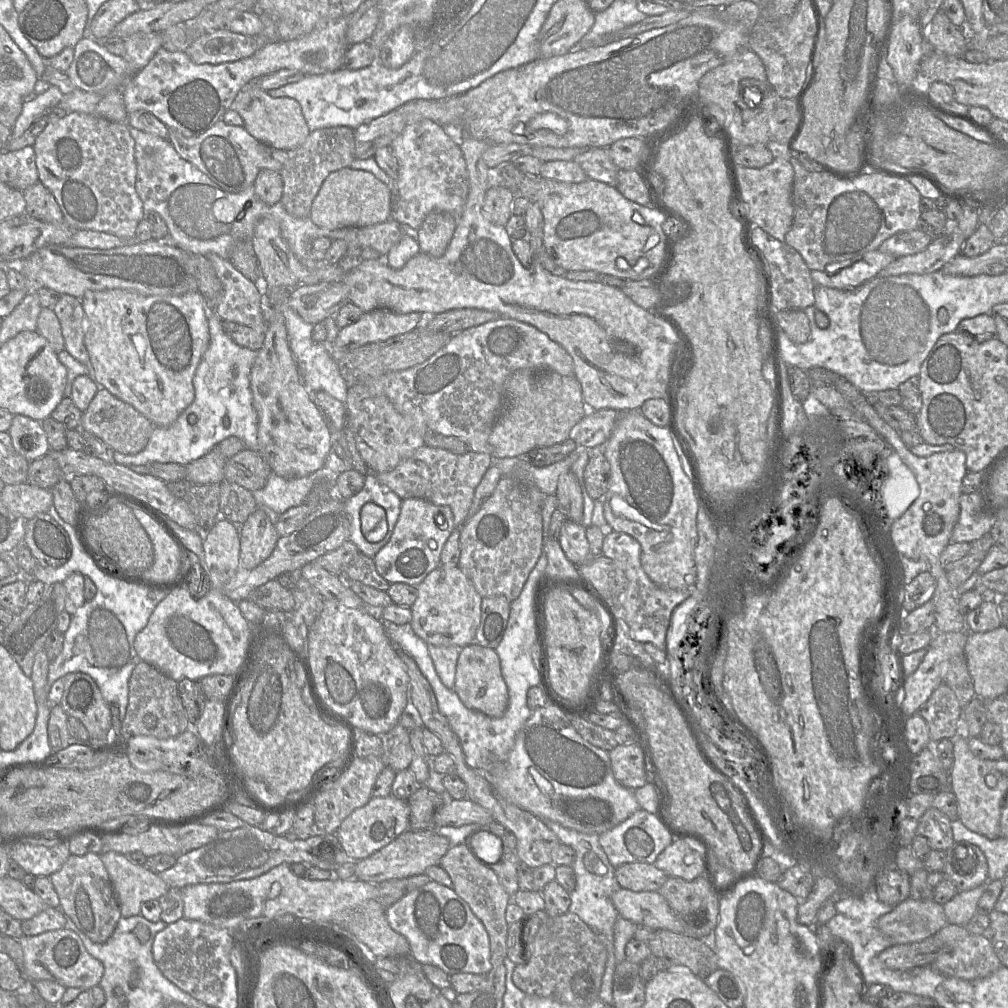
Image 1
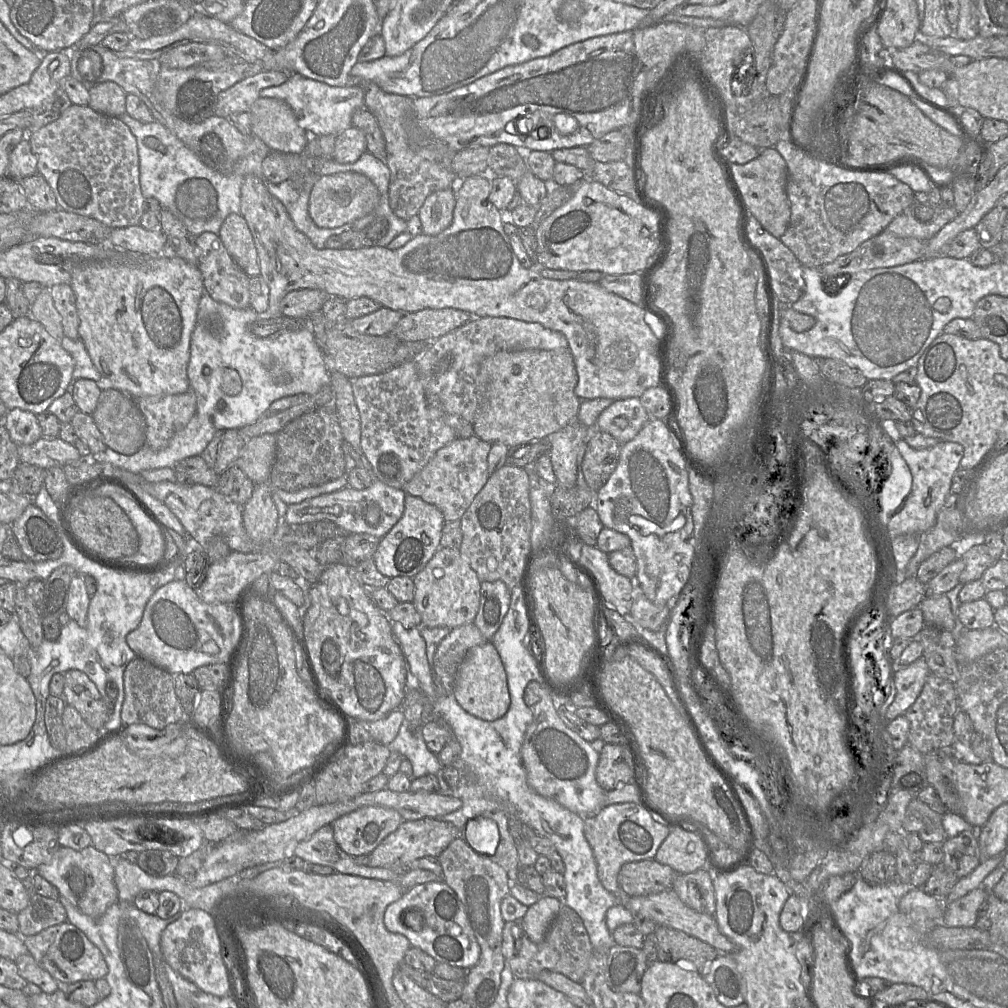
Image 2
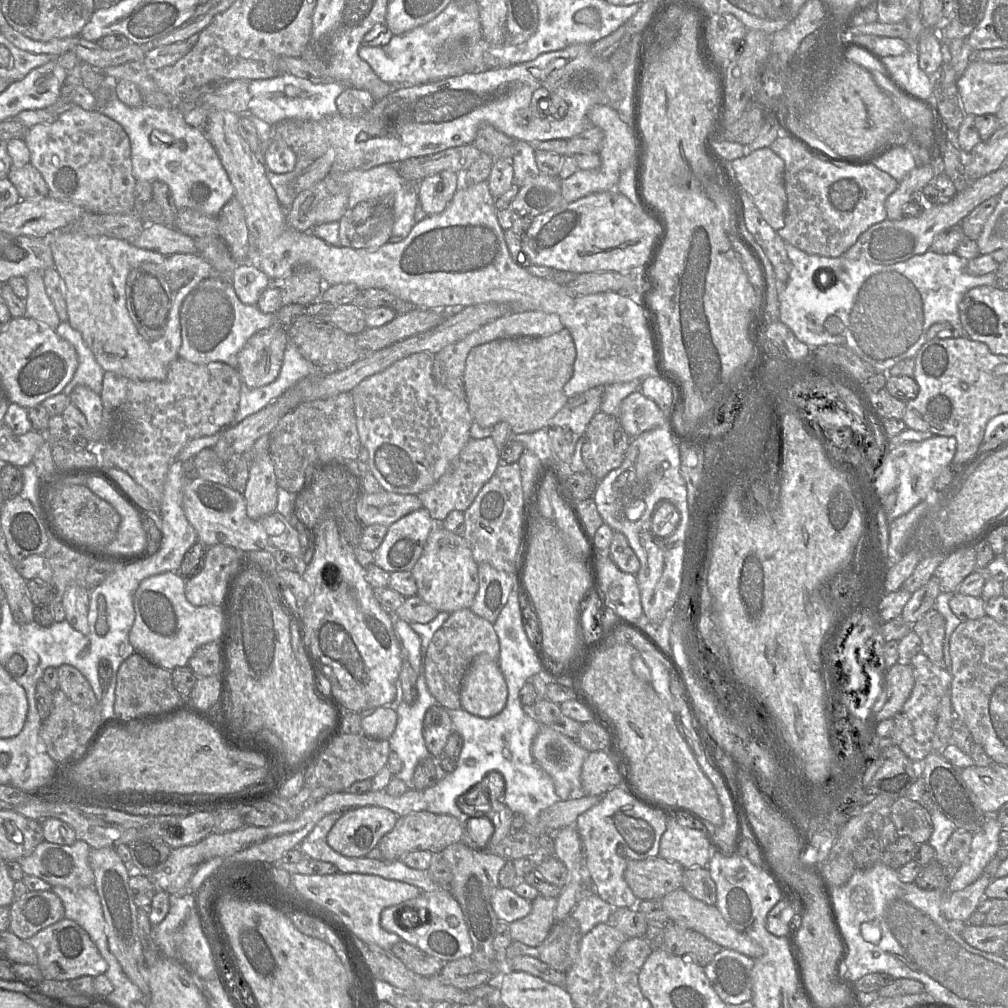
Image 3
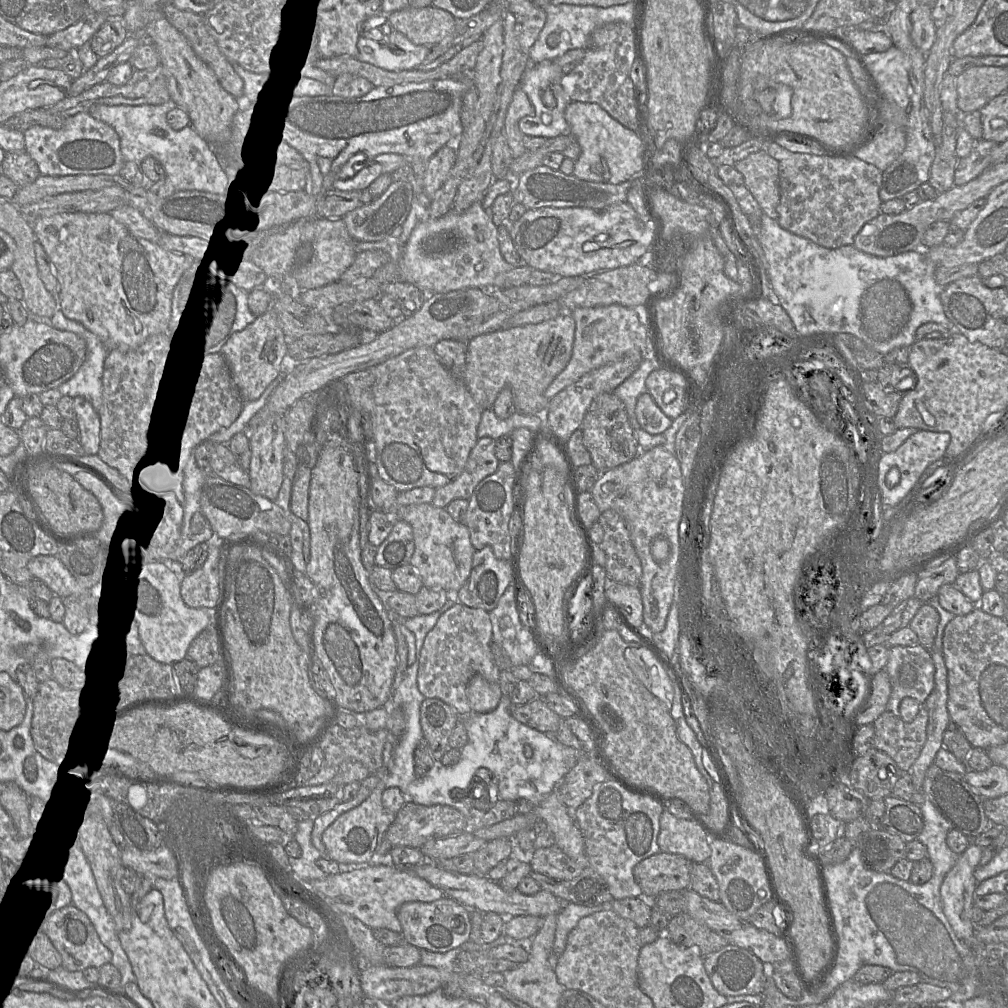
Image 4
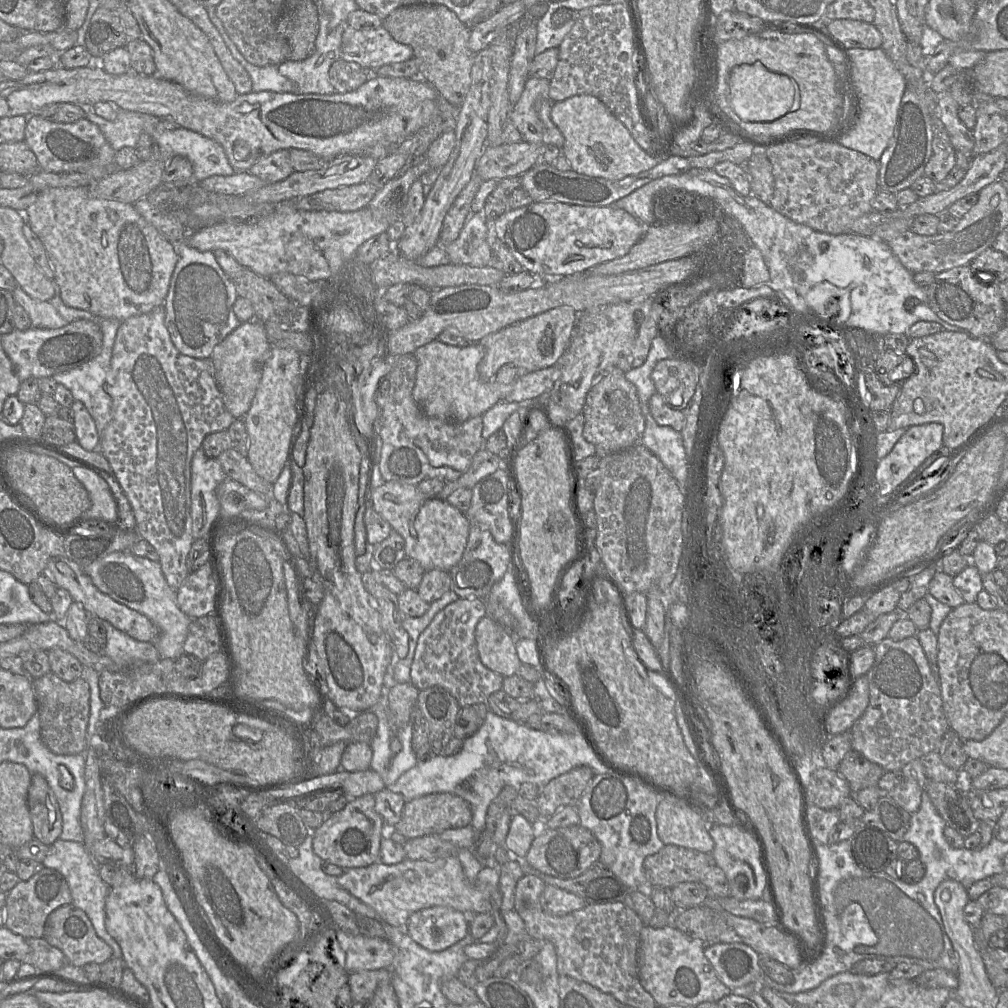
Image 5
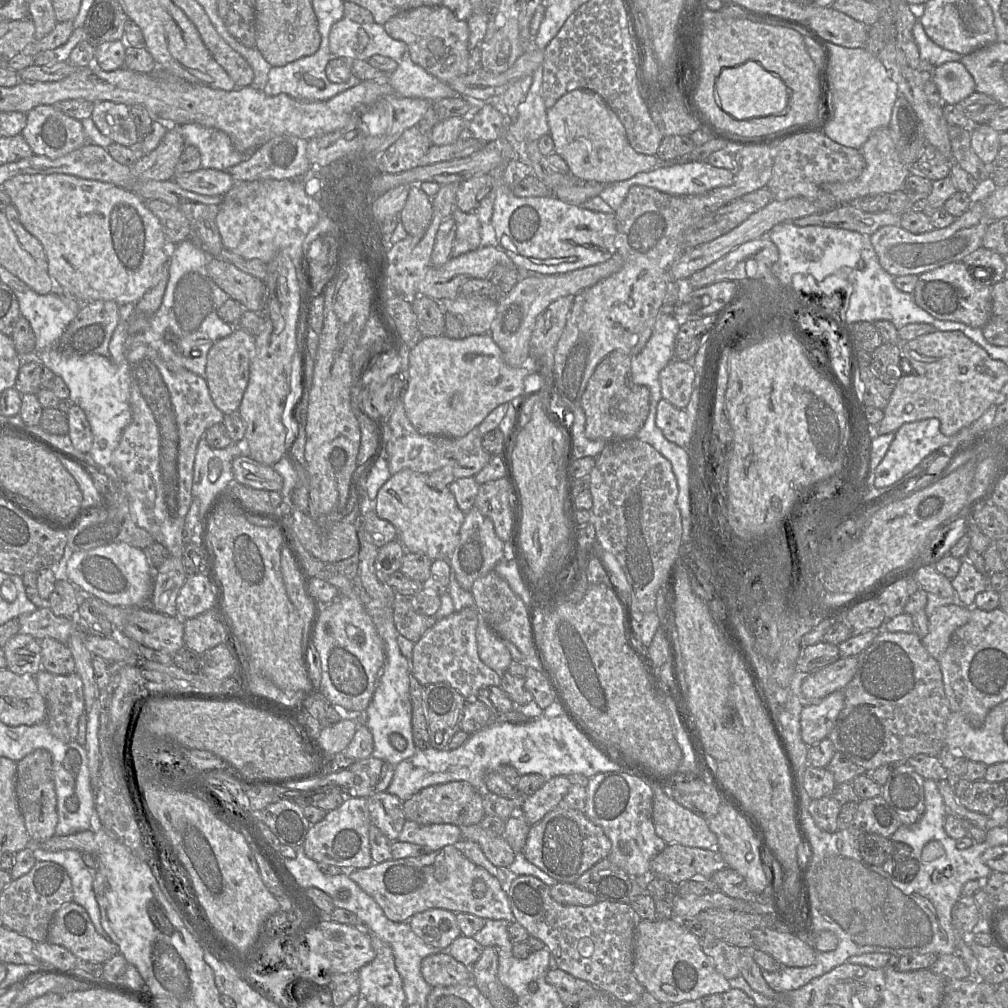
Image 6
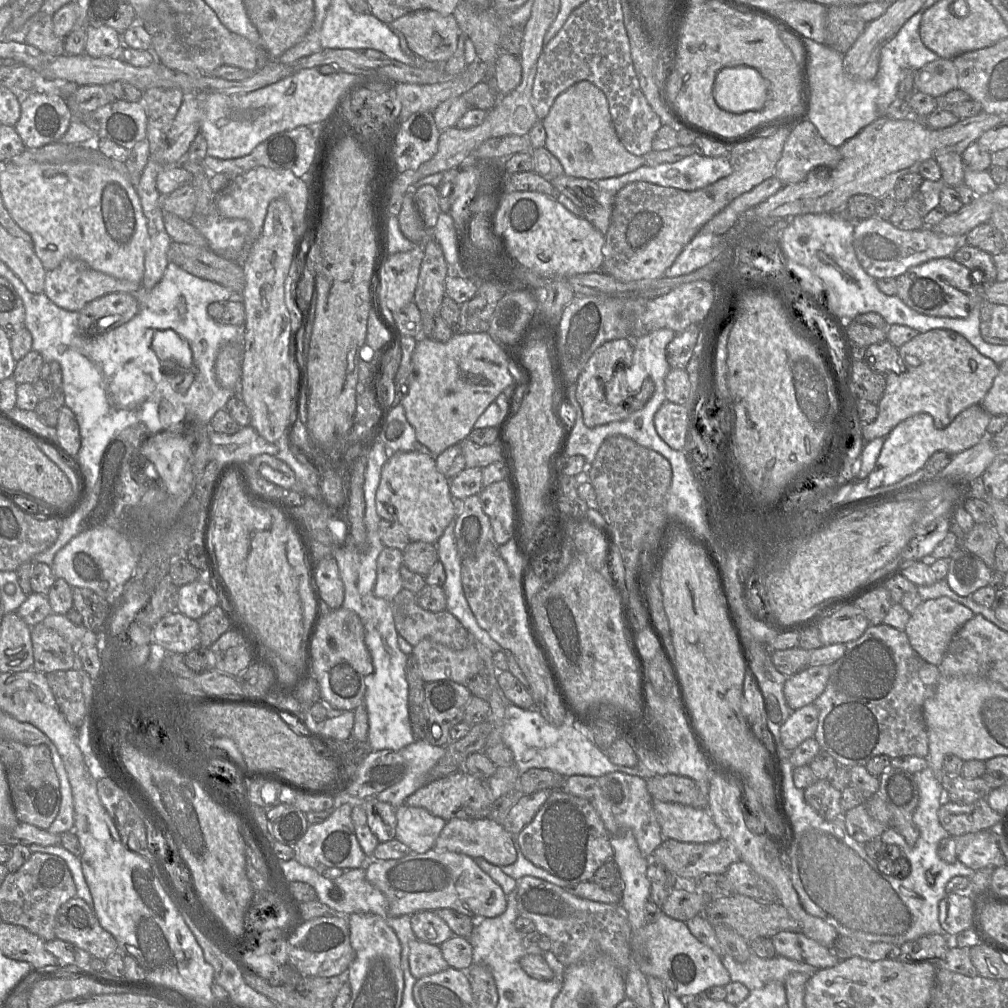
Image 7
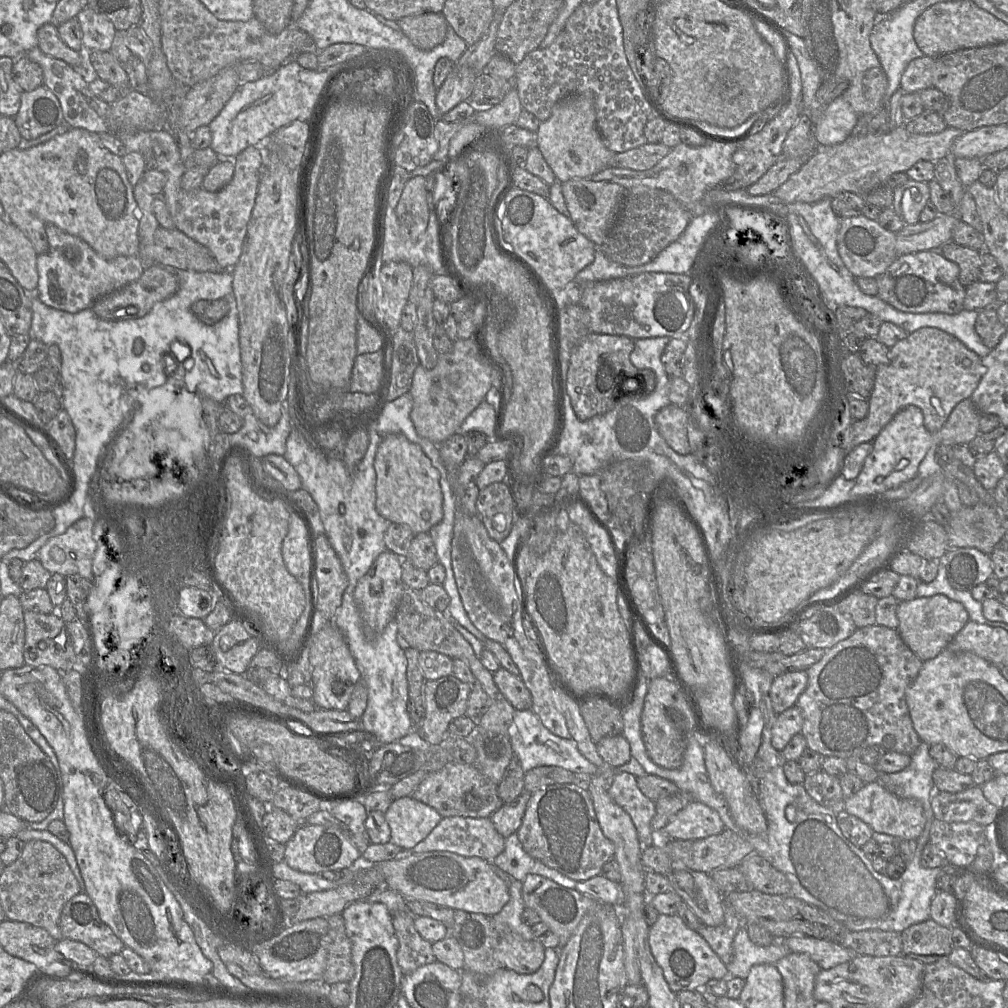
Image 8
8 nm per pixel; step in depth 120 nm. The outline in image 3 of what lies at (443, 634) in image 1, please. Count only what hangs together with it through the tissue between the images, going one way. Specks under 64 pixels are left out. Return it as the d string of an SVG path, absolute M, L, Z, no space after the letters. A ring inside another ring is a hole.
M436 523L423 552L411 570L417 584L417 594L439 612L453 613L471 607L478 591L478 564L463 536L456 535Z

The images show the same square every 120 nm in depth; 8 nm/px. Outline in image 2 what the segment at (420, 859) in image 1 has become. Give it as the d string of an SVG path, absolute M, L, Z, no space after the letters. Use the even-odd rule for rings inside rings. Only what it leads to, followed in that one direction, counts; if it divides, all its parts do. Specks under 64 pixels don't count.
M437 818L404 820L400 826L369 854L369 866L384 867L399 874L412 869L412 863L422 857L438 857L459 836L459 829L450 822Z

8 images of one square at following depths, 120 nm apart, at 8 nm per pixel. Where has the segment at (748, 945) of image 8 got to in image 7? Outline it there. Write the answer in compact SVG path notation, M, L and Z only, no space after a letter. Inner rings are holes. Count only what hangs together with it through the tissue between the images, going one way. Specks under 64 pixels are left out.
M750 953L746 962L738 962L729 955L721 957L731 982L739 982L749 991L760 989L772 981L782 982L794 972L812 975L816 969L808 964L776 955L771 959L763 959L755 953Z

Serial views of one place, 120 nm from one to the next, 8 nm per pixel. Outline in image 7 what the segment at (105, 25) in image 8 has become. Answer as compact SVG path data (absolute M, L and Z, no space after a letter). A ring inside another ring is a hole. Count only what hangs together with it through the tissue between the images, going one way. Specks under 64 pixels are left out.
M108 26L86 27L85 53L94 58L115 57L123 45L121 35Z

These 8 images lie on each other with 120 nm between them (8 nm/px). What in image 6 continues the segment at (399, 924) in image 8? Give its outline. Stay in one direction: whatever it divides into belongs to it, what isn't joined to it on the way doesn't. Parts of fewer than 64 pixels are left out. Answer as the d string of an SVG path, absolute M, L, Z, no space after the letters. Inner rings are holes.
M446 953L427 956L422 960L420 966L424 980L432 988L456 984L472 984L470 968Z

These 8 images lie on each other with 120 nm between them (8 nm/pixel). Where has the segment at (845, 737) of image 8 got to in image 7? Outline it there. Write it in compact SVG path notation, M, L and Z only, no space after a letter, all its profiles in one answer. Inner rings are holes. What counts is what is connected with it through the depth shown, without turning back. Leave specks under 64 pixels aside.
M885 624L870 625L857 640L848 642L844 655L830 666L830 677L823 693L814 702L819 718L814 739L821 751L832 756L839 766L864 766L875 756L890 758L917 756L926 758L928 734L923 704L931 698L939 682L939 666L922 659L912 648L904 631Z

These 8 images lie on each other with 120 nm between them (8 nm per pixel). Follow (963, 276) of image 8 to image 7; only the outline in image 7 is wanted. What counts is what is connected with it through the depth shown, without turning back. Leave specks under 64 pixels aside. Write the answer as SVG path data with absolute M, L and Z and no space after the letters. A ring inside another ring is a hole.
M965 245L954 253L952 259L969 269L973 287L983 293L996 282L997 268L993 256L979 248Z

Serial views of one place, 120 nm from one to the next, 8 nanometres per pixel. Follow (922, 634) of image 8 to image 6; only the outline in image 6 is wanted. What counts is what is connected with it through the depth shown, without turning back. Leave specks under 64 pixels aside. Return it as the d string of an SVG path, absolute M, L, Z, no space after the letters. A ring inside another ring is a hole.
M948 604L937 608L928 618L928 633L921 642L937 661L948 648L952 634L969 621L971 611L968 608Z

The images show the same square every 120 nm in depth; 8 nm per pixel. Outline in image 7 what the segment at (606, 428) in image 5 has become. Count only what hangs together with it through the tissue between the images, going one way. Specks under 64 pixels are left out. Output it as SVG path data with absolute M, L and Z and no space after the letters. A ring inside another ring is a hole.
M628 338L611 340L599 346L588 359L576 382L576 399L581 407L583 422L588 428L621 421L645 406L655 391L651 378L644 379L636 395L625 391L625 371L630 367L633 356L633 341Z

